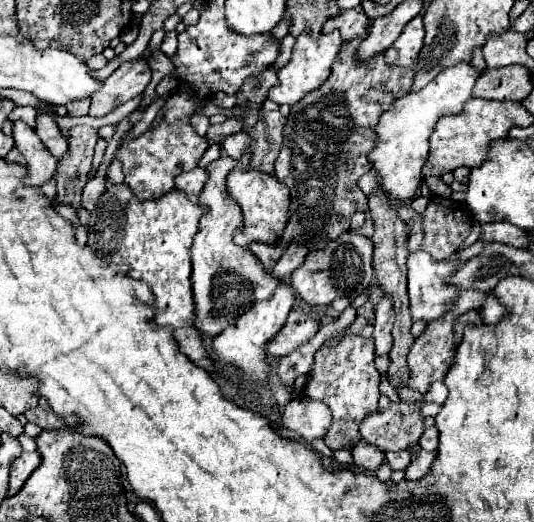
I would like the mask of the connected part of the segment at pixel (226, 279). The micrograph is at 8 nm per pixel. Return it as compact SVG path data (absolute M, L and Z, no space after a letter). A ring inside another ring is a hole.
M221 149L221 157L207 167L207 183L201 191L199 205L205 209L201 217L199 231L193 241L193 293L195 293L195 315L197 327L203 335L215 337L219 335L229 323L233 323L241 313L245 313L255 301L271 299L275 287L279 285L277 279L263 271L263 265L257 261L255 255L237 247L233 243L233 233L243 229L243 215L237 201L231 199L227 191L227 175L233 169L247 169L251 161L251 149L245 159L229 159Z

